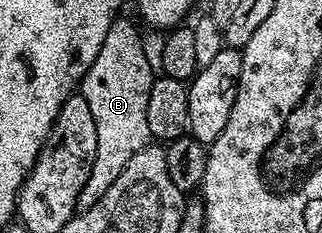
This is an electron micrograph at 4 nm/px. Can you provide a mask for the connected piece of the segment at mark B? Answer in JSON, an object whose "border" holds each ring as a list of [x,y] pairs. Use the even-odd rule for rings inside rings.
{"border":[[[117,18],[113,20],[110,30],[106,30],[106,38],[102,41],[102,50],[98,50],[98,58],[90,66],[90,70],[84,75],[84,79],[78,85],[79,95],[86,98],[90,105],[90,115],[94,117],[94,126],[98,129],[98,150],[94,154],[94,166],[90,170],[90,178],[80,195],[79,207],[81,209],[94,206],[110,186],[114,186],[114,178],[126,170],[126,162],[138,154],[138,150],[149,147],[152,135],[150,126],[146,126],[146,102],[150,102],[150,90],[154,79],[154,71],[147,61],[144,52],[145,41],[136,34],[136,28],[128,20]]]}

